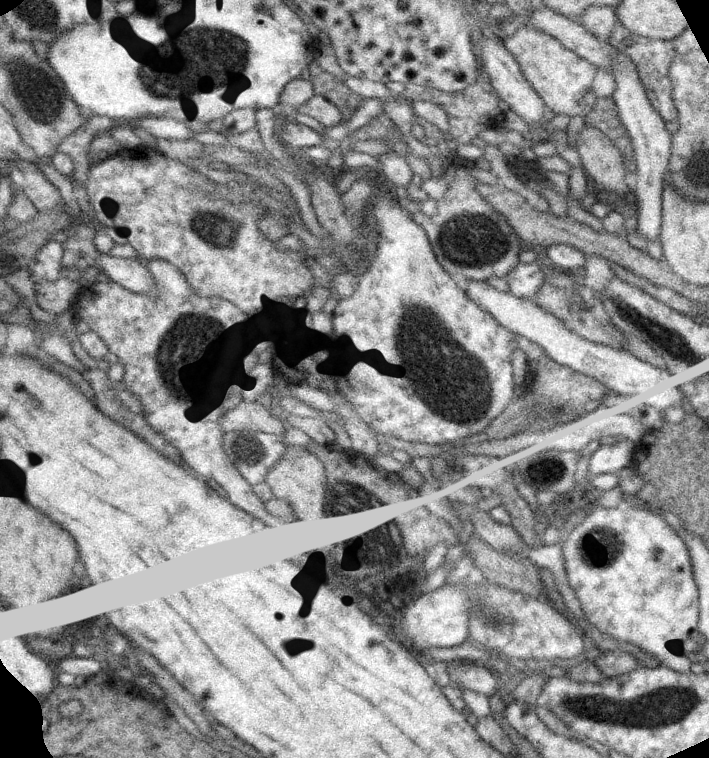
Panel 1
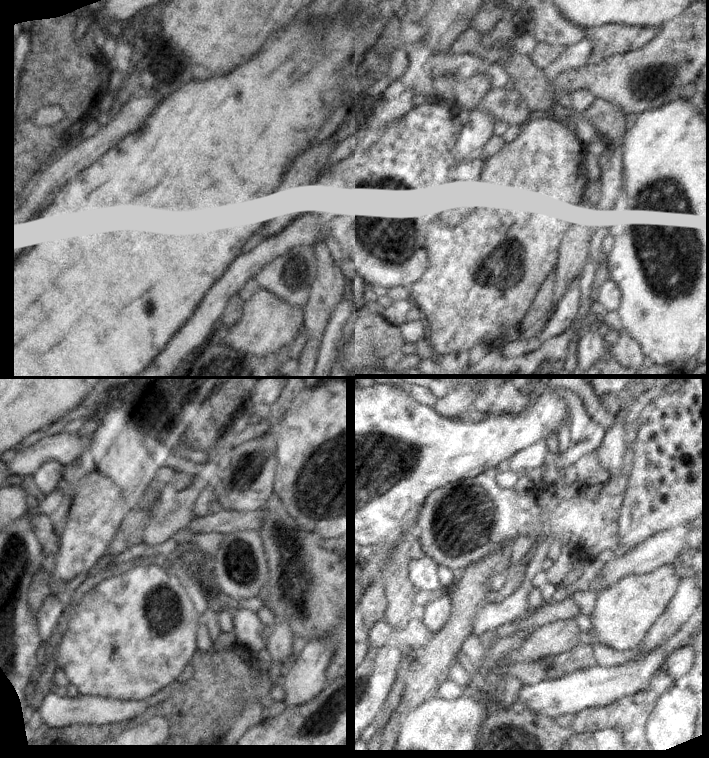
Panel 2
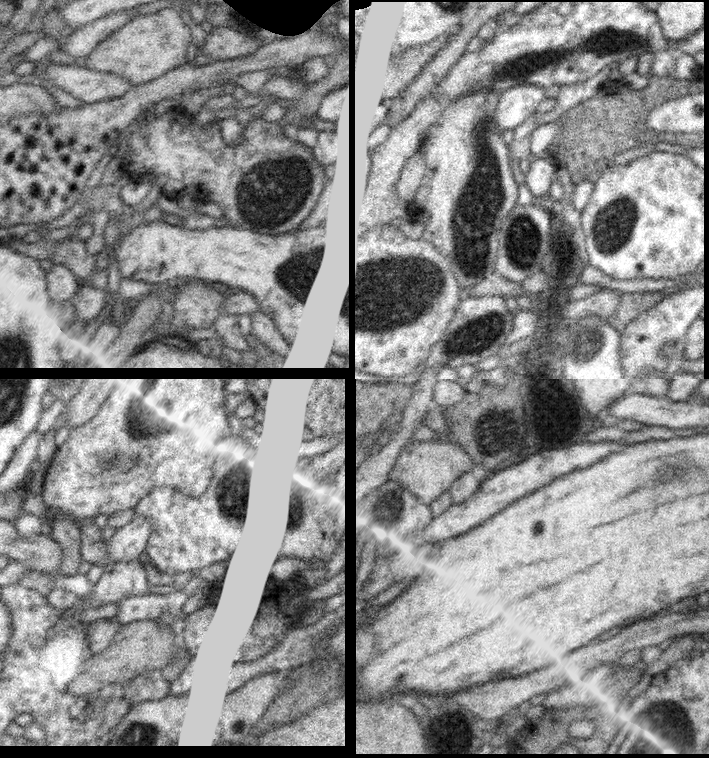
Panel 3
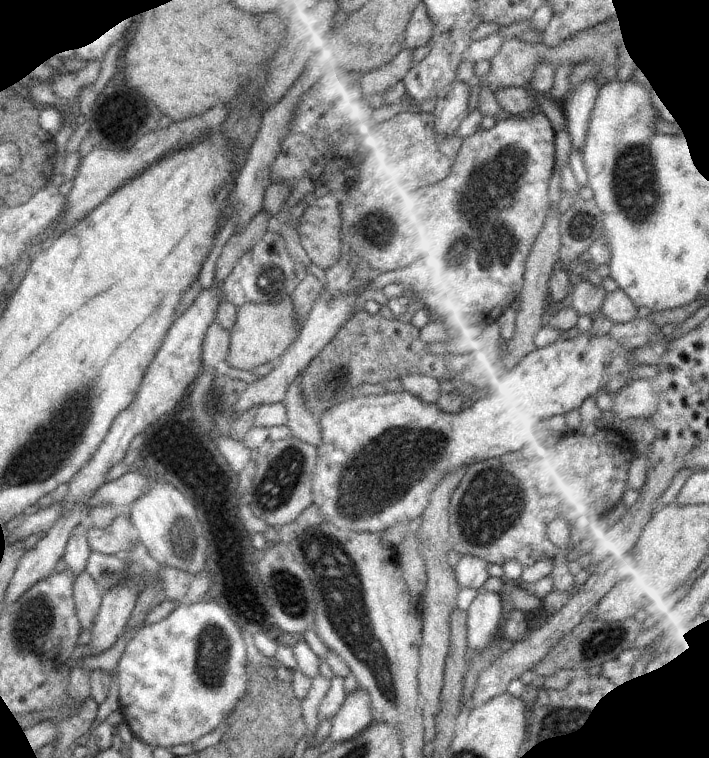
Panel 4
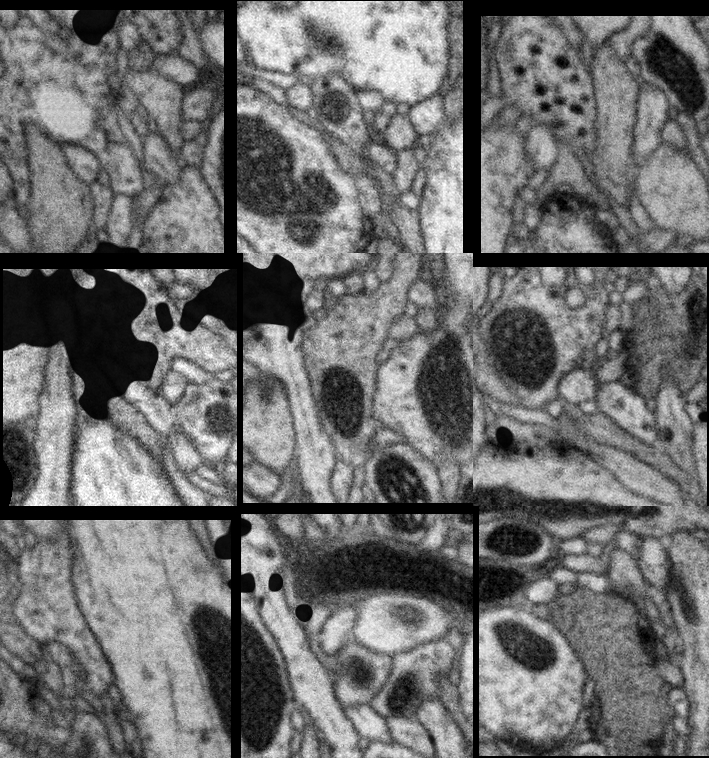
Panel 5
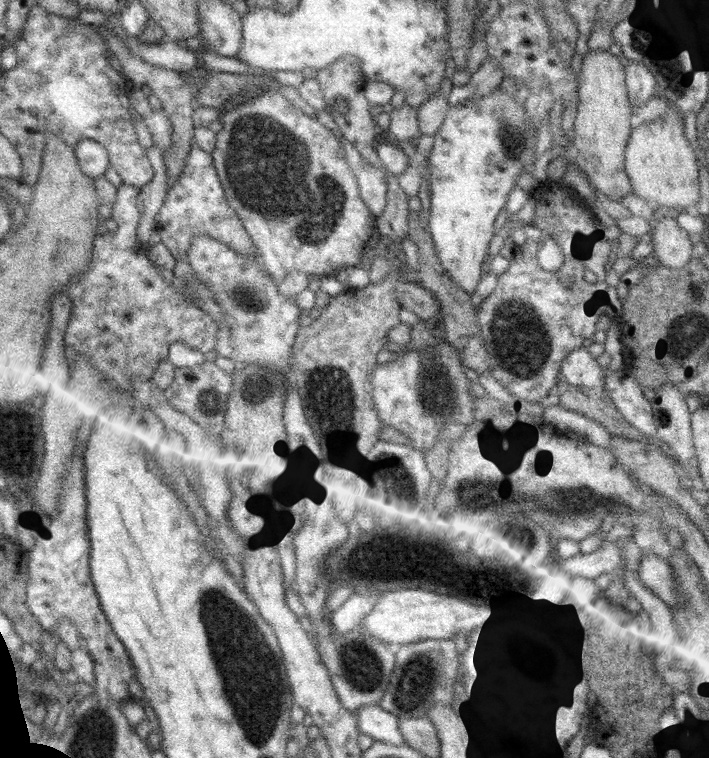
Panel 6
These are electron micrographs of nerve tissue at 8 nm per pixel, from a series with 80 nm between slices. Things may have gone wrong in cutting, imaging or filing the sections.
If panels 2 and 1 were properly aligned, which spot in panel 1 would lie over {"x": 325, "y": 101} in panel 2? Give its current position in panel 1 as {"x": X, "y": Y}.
{"x": 94, "y": 435}

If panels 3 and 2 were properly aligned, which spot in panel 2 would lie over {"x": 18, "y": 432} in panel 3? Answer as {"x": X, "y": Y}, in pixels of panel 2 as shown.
{"x": 625, "y": 186}

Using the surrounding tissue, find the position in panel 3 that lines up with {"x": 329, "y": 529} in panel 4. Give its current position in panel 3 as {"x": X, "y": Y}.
{"x": 455, "y": 269}

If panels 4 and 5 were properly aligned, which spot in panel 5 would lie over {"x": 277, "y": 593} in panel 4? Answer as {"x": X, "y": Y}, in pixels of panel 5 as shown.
{"x": 498, "y": 553}

